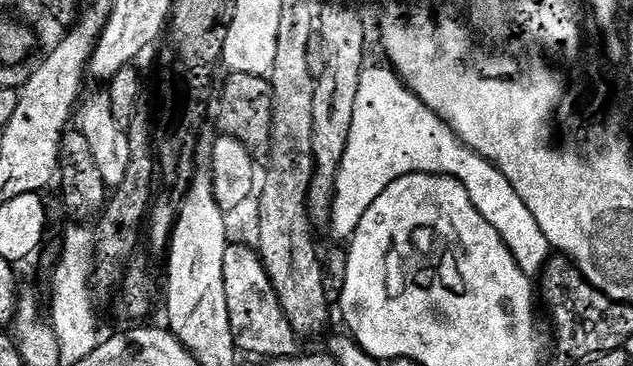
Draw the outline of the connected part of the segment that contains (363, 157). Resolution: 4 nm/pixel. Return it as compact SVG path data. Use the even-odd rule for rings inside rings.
M364 66L359 78L357 109L353 109L349 145L335 179L335 204L331 207L329 228L339 238L336 240L350 240L369 205L373 205L393 181L416 173L459 179L485 221L501 233L505 245L525 274L542 276L544 267L552 258L553 248L517 189L513 189L498 167L465 146L442 119L407 89L407 84L390 66Z

